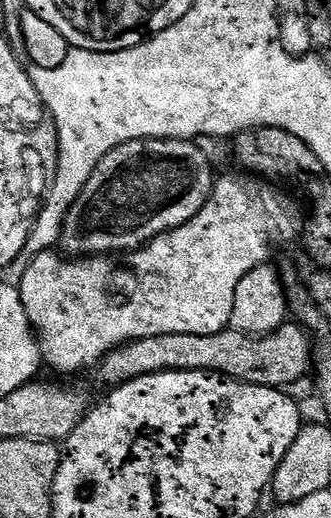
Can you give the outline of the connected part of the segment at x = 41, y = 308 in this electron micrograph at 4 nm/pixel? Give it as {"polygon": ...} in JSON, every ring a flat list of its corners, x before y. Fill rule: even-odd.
{"polygon":[[220,174,216,178,215,187,211,190,209,201,205,201,205,205,201,209,201,213,197,213,197,217,185,221,185,225,181,225,177,229,166,231,164,235,158,235,156,239,149,241,144,247,139,247,135,251,113,255,92,255,90,257,64,257,58,250,52,249,42,251,40,255,33,257,29,269,25,269,17,286,21,305,25,305,25,313,31,322,31,330,35,332,35,337,39,340,39,351,43,354,44,364,48,368,51,366,55,371,64,371,65,374,71,375,74,371,85,370,86,367,94,368,108,353,120,347,122,343,132,343,145,337,161,337,165,333,208,335,228,330,233,317,233,297,237,293,237,285,240,283,241,277,245,277,245,273,249,273,249,269,257,269,263,263,268,262,272,258,270,255,275,243,281,242,282,239,291,239,294,235,296,238,301,231,301,207,299,215,298,205,293,200,286,199,279,192,282,190,271,185,263,186,267,187,247,188,237,176]]}

